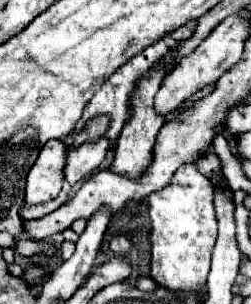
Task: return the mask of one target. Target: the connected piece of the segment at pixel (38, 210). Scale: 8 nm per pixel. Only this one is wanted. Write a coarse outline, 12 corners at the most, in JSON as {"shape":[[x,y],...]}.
{"shape":[[64,183],[60,195],[42,205],[24,205],[20,217],[38,219],[56,211],[68,201],[70,185]]}

